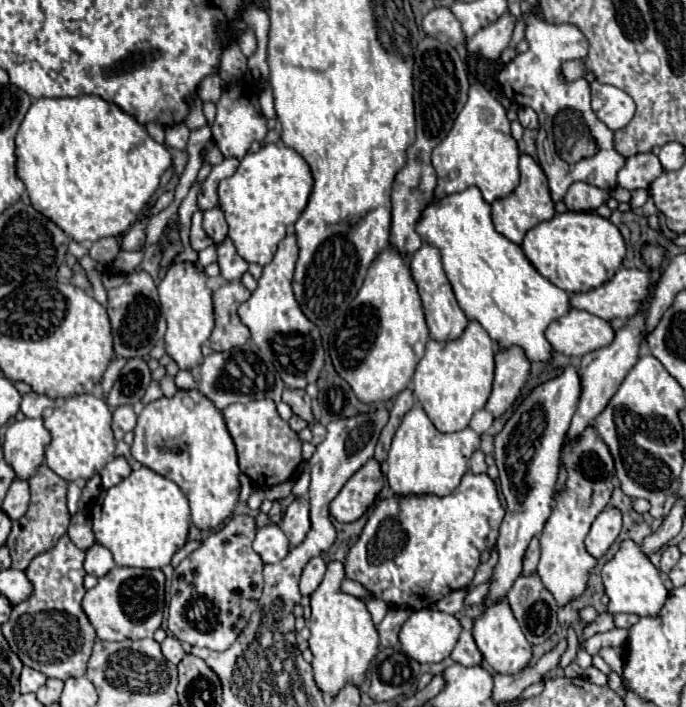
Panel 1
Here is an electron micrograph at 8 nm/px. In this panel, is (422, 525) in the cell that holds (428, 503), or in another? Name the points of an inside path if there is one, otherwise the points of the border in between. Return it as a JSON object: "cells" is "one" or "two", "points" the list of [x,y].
{"cells":"one","points":[[427,515]]}

